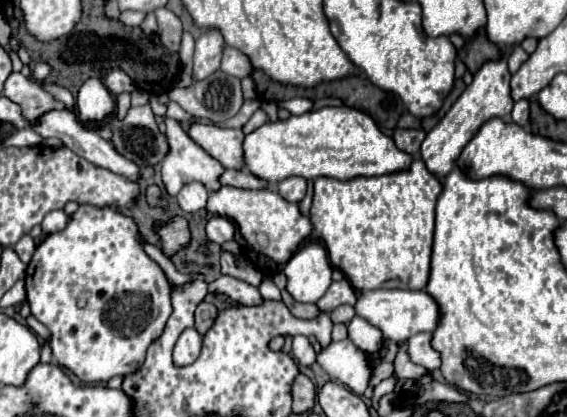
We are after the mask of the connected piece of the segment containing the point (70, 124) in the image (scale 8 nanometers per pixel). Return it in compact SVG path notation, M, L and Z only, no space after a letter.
M61 109L61 111L45 113L33 129L37 129L37 133L39 133L41 137L57 137L57 139L61 139L65 147L69 147L73 153L77 153L79 157L85 157L87 161L91 161L91 163L97 165L97 167L109 169L109 171L113 171L113 173L117 173L117 175L121 175L121 177L129 177L129 181L139 181L139 179L141 179L141 169L139 169L137 165L133 165L133 161L121 157L121 155L113 149L113 145L111 145L109 141L105 141L103 137L99 137L99 133L97 133L95 129L83 125L83 123L75 117L73 111Z

